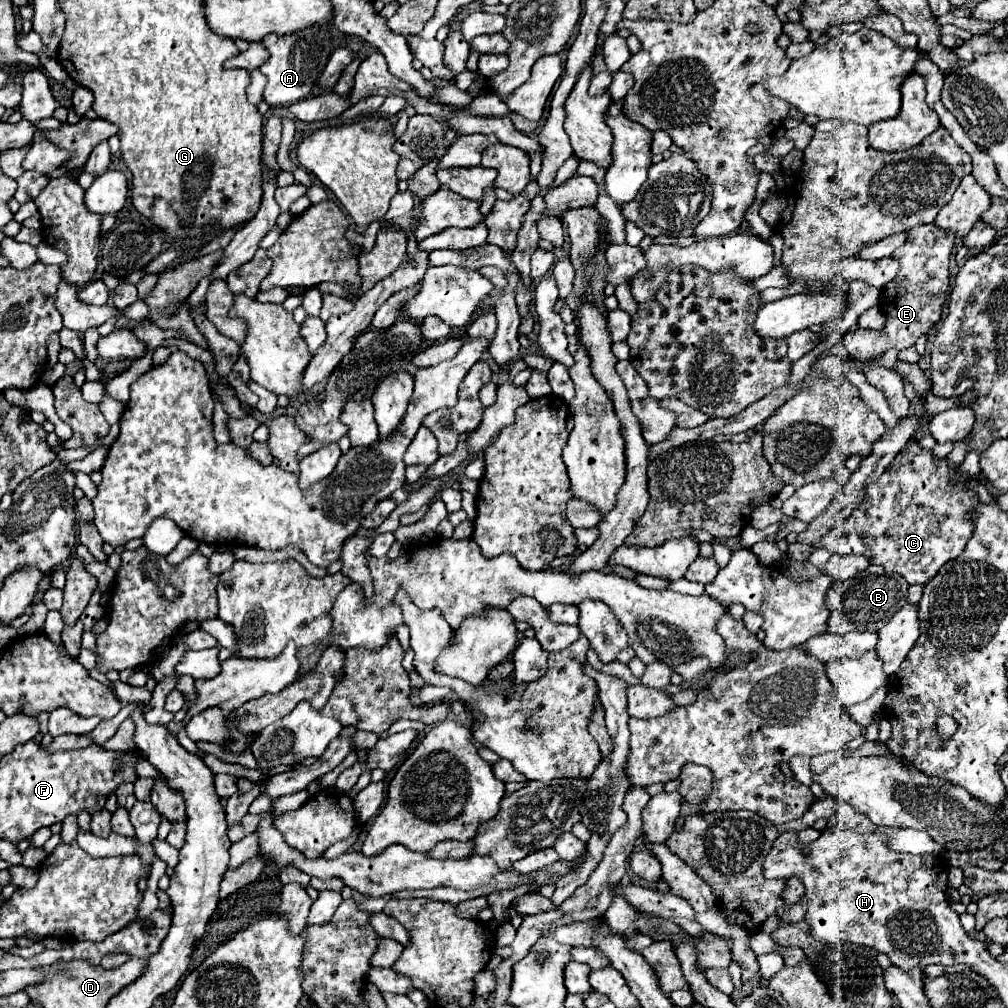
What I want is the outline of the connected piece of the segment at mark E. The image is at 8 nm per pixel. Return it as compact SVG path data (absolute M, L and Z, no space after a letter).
M922 224L906 232L906 242L894 250L892 258L900 262L900 272L912 274L912 278L896 278L882 288L886 310L886 326L882 330L856 330L844 336L844 346L848 348L852 358L872 360L872 356L880 356L880 352L886 352L888 348L910 348L922 334L928 334L934 328L934 324L940 320L942 304L950 286L948 262L952 248L954 234L936 224Z

